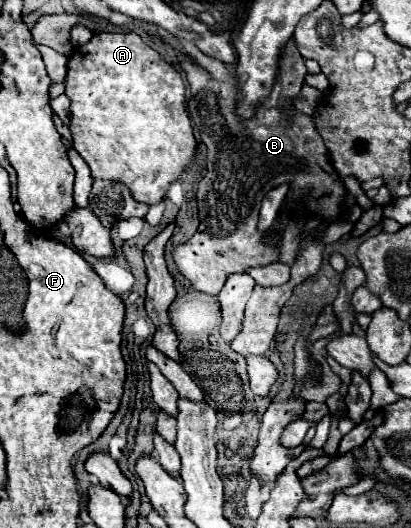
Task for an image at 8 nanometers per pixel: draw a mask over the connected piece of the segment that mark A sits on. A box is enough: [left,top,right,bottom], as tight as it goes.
[65,31,197,205]

